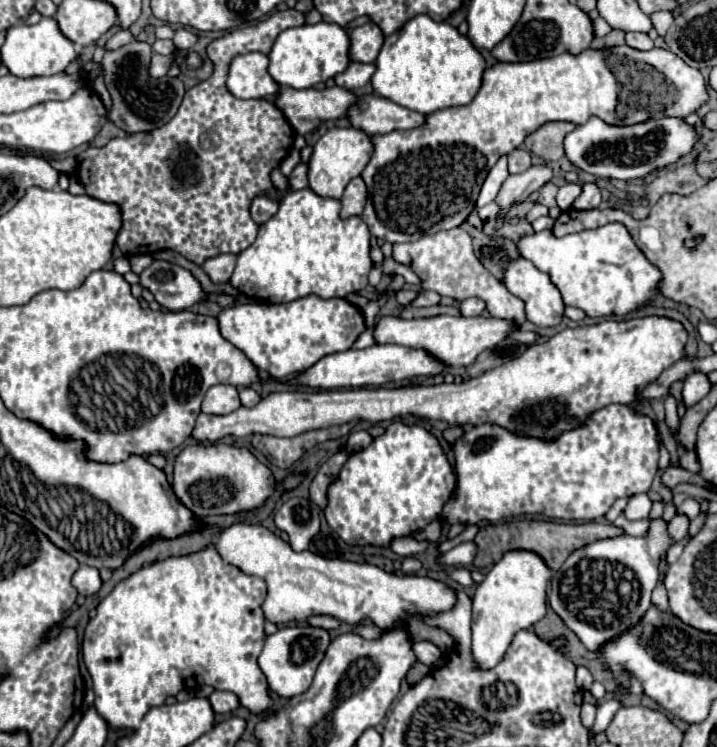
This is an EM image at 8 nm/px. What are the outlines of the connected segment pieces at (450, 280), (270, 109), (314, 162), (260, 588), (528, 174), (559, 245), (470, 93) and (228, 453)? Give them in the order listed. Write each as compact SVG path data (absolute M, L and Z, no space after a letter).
M455 227L449 231L439 231L435 235L425 235L419 241L413 243L395 243L393 245L393 259L413 267L419 273L421 279L421 289L425 291L435 291L441 297L447 295L455 301L463 301L467 297L479 297L487 303L487 311L493 317L505 317L505 319L515 319L519 323L525 321L525 305L519 297L513 297L505 285L495 279L477 259L477 255L473 255L473 245L471 245L471 237L467 235L467 231L463 227Z
M295 9L275 11L267 21L261 21L253 27L237 29L207 47L207 57L215 63L215 73L191 87L177 115L163 127L153 129L149 133L133 133L123 139L111 139L105 147L89 147L85 149L77 161L77 179L83 183L89 197L99 199L103 203L115 203L121 211L121 231L117 235L117 247L125 257L139 253L157 253L161 249L177 251L177 193L181 193L181 255L197 265L205 259L217 257L221 253L241 253L257 239L257 223L265 223L279 211L281 193L269 181L271 169L279 167L279 163L287 157L293 147L293 129L277 113L277 107L265 99L237 99L225 87L227 65L235 55L249 51L269 53L275 37L289 29L303 25L303 13Z
M333 127L329 129L313 147L311 159L309 159L309 189L315 191L319 197L333 197L339 199L343 195L343 189L347 183L361 175L363 167L369 161L369 153L373 151L373 145L369 141L369 135L361 133L353 127Z
M213 545L191 555L155 561L119 581L97 605L97 615L89 621L81 647L83 661L93 679L95 709L99 715L113 729L137 729L151 707L163 705L169 695L177 695L183 689L193 691L203 685L235 693L239 703L259 717L271 713L273 699L267 679L257 665L257 657L267 639L261 609L265 597L265 581L225 563Z
M547 163L533 165L533 167L529 167L527 171L519 173L519 175L509 175L505 185L501 187L497 199L495 199L501 205L499 221L505 219L511 205L515 205L519 201L525 201L533 191L537 191L547 181L551 181L551 177L553 177L553 171L551 171L551 167Z
M609 223L591 231L555 237L541 231L519 241L521 255L539 271L553 277L563 303L583 309L589 317L625 317L647 307L659 295L661 271L639 251L621 223Z
M417 15L399 31L385 37L375 67L371 85L377 95L427 115L445 107L467 105L481 87L485 61L455 27L445 21L437 23L429 15Z
M225 443L215 445L189 445L177 459L171 483L177 499L195 515L227 515L261 507L275 489L273 473L249 449Z

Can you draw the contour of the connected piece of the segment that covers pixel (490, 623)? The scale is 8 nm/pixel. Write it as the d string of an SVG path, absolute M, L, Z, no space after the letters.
M509 551L495 563L485 581L477 585L473 595L471 657L479 669L487 671L497 667L503 661L515 633L521 629L533 629L533 625L545 617L545 591L549 577L551 569L535 553Z

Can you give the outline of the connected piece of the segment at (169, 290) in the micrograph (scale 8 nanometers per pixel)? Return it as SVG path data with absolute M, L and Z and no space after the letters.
M153 261L139 279L141 287L149 289L155 301L169 311L185 311L199 303L201 293L205 293L187 269L167 261Z

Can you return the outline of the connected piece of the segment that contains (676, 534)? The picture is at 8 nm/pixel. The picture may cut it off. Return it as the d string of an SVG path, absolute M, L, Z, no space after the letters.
M677 513L677 515L669 521L669 533L671 533L671 537L673 537L675 541L683 539L683 537L687 535L687 529L689 529L689 519L687 519L685 515L681 515L681 513Z

